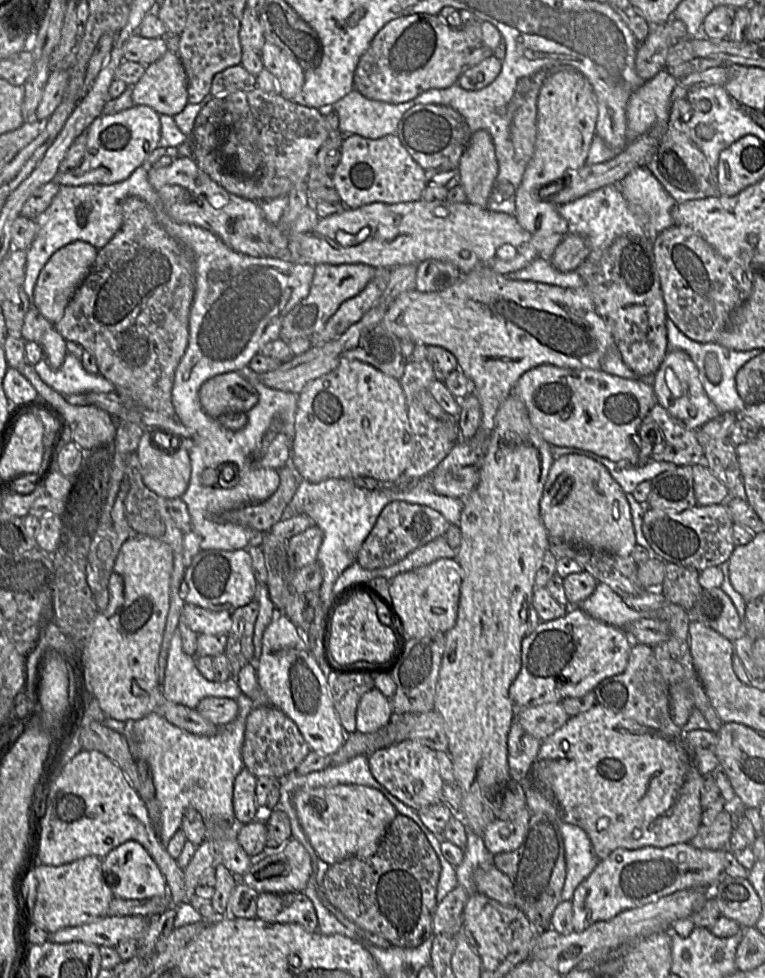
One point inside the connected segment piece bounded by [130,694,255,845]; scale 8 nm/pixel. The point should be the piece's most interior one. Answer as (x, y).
(194, 771)

